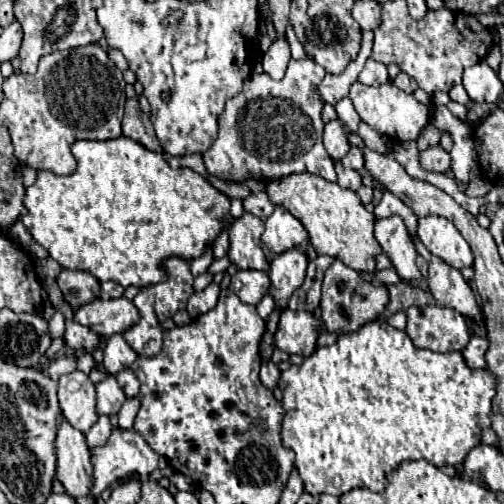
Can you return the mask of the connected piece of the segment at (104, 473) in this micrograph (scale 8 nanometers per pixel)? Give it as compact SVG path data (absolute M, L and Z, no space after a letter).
M119 427L113 429L113 433L105 445L91 449L93 483L89 487L89 497L93 497L93 499L101 497L101 493L111 483L115 483L119 477L125 477L127 473L139 473L141 477L147 477L149 473L153 473L157 467L160 467L162 463L160 457L149 447L145 437L141 437L141 433L137 433L135 429L119 429Z

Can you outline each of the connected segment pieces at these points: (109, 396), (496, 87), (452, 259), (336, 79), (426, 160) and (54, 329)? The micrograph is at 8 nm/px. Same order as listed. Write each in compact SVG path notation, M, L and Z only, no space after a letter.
M109 375L107 381L101 381L97 383L97 413L105 413L105 415L111 415L111 413L117 413L121 409L121 405L125 403L125 393L123 389L117 385L115 377Z
M485 61L465 69L463 87L467 95L477 103L495 103L503 93L501 79Z
M421 217L419 219L419 241L445 263L455 269L471 267L473 253L455 225L445 217Z
M365 31L363 33L363 41L361 41L361 51L357 55L357 59L353 59L343 73L339 75L331 75L327 73L325 79L321 81L319 85L319 93L321 93L321 99L325 103L331 103L331 105L337 105L343 97L349 95L349 89L351 85L357 81L365 61L371 57L371 47L373 47L373 33L371 31Z
M433 145L421 153L421 165L427 171L447 173L451 169L451 153L445 151L441 145Z
M55 307L55 313L49 319L49 335L55 339L55 337L61 337L63 333L65 333L65 315L59 307Z

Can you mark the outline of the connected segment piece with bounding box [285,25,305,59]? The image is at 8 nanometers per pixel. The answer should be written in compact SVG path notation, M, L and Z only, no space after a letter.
M287 25L287 33L285 33L285 35L287 35L287 41L289 41L289 45L291 45L291 55L293 55L295 59L303 59L303 57L305 57L303 45L301 45L301 41L297 41L291 25Z

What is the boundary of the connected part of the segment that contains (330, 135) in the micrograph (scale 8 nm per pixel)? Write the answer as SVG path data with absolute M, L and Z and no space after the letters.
M339 119L329 121L329 123L325 125L323 143L325 143L325 149L327 149L329 157L333 157L335 161L347 155L347 151L349 151L351 145L349 145L347 133L345 133L345 129L343 129L343 125L341 125Z

